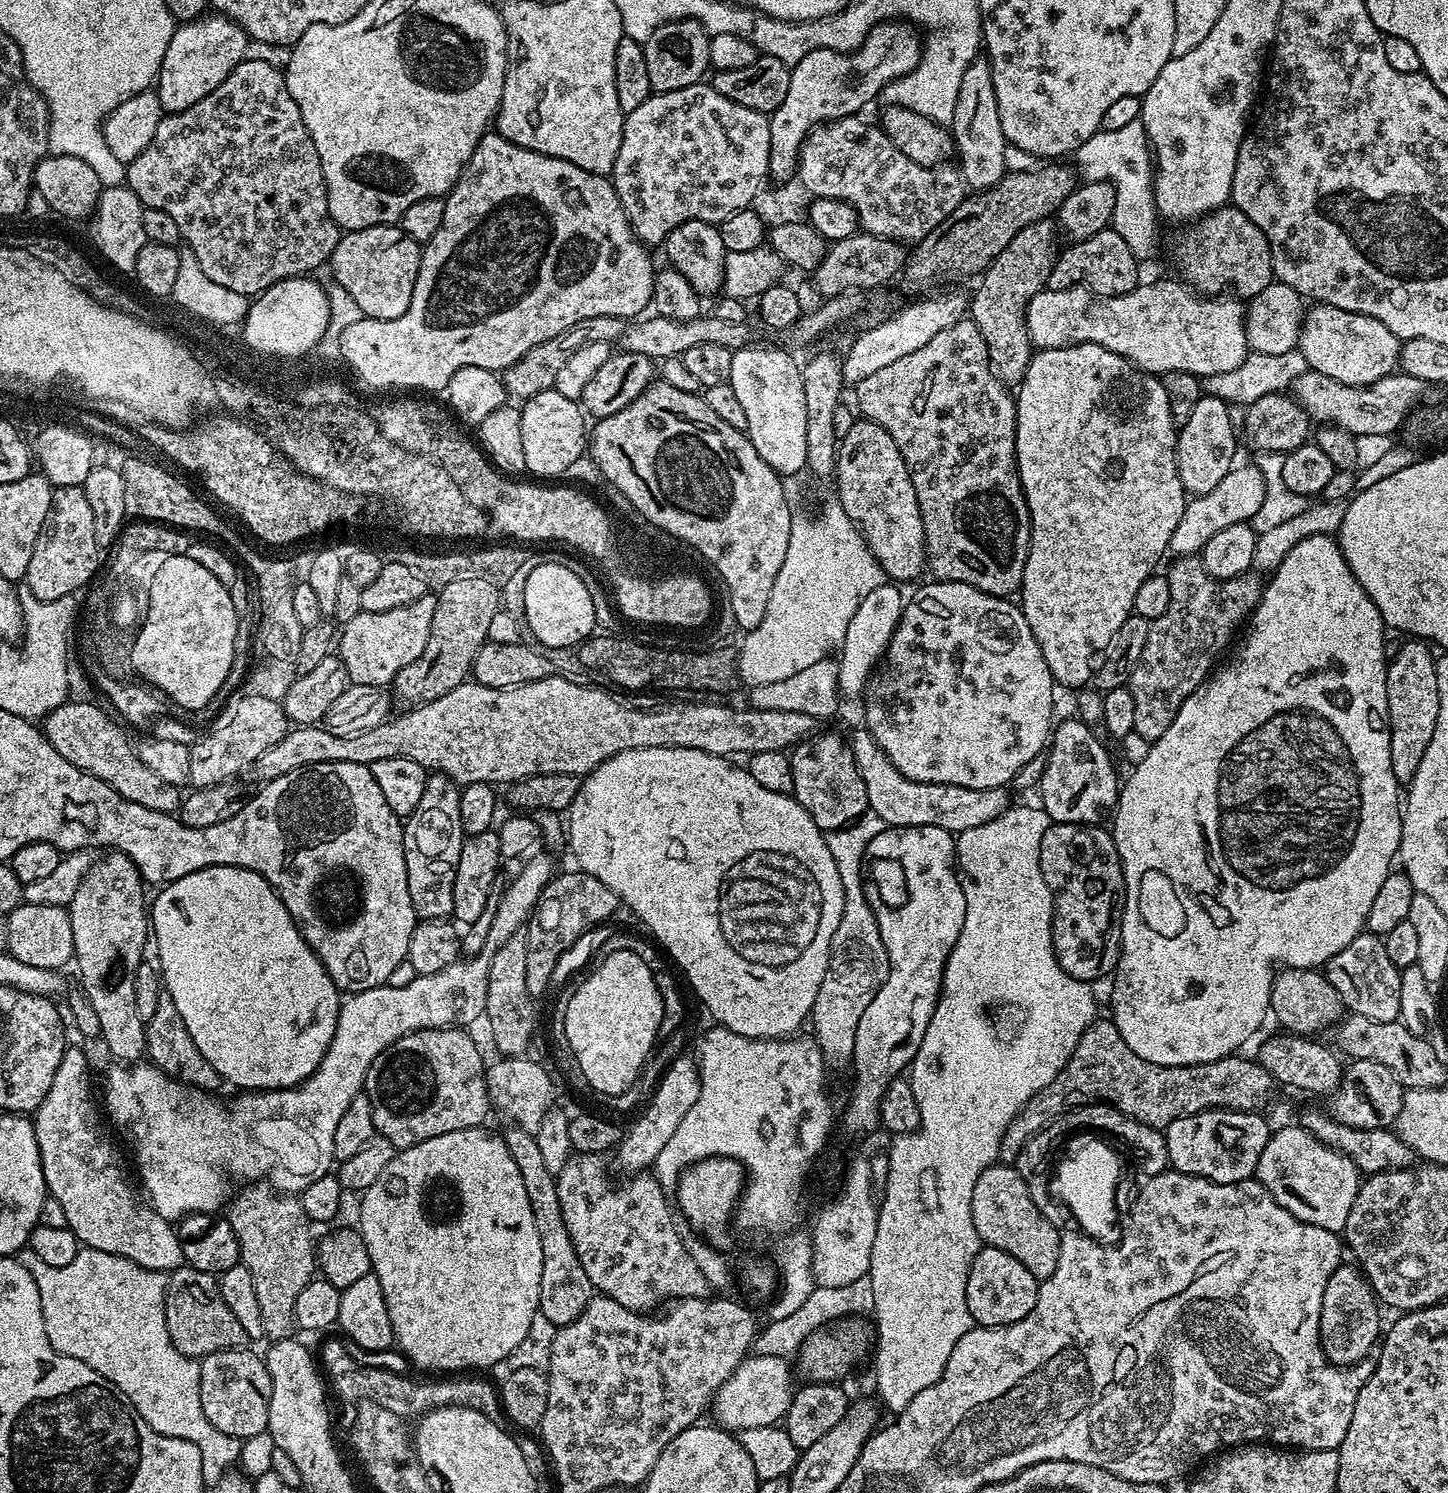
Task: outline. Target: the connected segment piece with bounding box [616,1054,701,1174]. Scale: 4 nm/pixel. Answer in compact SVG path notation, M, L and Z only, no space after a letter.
M688 1054L678 1057L667 1068L648 1108L637 1118L629 1132L627 1129L617 1145L619 1166L628 1174L638 1174L655 1165L658 1154L670 1142L671 1135L678 1130L687 1111L697 1102L700 1089L699 1061Z

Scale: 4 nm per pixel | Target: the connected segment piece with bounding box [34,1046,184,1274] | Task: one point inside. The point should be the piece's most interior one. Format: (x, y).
(83, 1171)

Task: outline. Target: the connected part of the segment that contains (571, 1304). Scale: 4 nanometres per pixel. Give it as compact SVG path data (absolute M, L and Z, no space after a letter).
M508 1126L502 1132L510 1154L514 1154L514 1162L518 1166L518 1174L522 1174L522 1186L526 1186L526 1198L530 1198L530 1210L534 1210L534 1226L538 1226L538 1242L542 1242L542 1286L540 1287L539 1315L550 1318L557 1326L574 1322L582 1310L592 1300L594 1289L590 1278L586 1278L586 1270L582 1270L582 1262L578 1262L578 1254L574 1242L570 1242L570 1230L566 1230L566 1218L562 1218L562 1202L558 1202L556 1176L546 1170L542 1154L538 1151L535 1135L515 1126Z

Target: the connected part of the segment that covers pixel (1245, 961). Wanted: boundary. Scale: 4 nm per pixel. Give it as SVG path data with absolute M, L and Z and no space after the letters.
M1331 535L1308 537L1304 541L1298 542L1289 553L1280 559L1280 564L1271 573L1270 578L1272 581L1269 579L1265 583L1264 594L1247 621L1248 633L1245 634L1240 649L1228 661L1225 659L1203 684L1197 686L1194 694L1190 694L1190 698L1186 698L1186 702L1182 702L1174 722L1170 722L1170 726L1166 726L1166 734L1162 734L1162 738L1151 741L1146 758L1142 758L1142 762L1131 769L1132 777L1123 781L1120 798L1116 801L1114 815L1111 817L1111 820L1113 819L1112 825L1110 825L1112 841L1116 843L1120 864L1124 868L1124 913L1120 919L1120 956L1116 960L1114 975L1111 977L1113 980L1110 1019L1115 1024L1118 1034L1122 1034L1122 1042L1126 1042L1126 1046L1130 1046L1130 1050L1134 1050L1134 1054L1138 1054L1138 1058L1146 1058L1146 1062L1154 1062L1158 1066L1205 1064L1239 1053L1240 1047L1263 1026L1264 1019L1269 1019L1274 969L1277 966L1319 969L1327 964L1330 958L1334 958L1334 954L1338 954L1338 950L1350 946L1350 942L1354 942L1354 938L1358 938L1358 934L1365 931L1370 906L1378 895L1378 890L1382 890L1382 882L1386 882L1389 872L1393 871L1394 861L1400 850L1402 786L1394 778L1394 766L1390 766L1390 730L1388 729L1388 707L1386 706L1388 660L1386 652L1384 656L1386 625L1382 614L1378 614L1378 606L1374 606L1370 594L1366 594L1366 590L1362 590L1358 578L1354 578L1339 543Z

